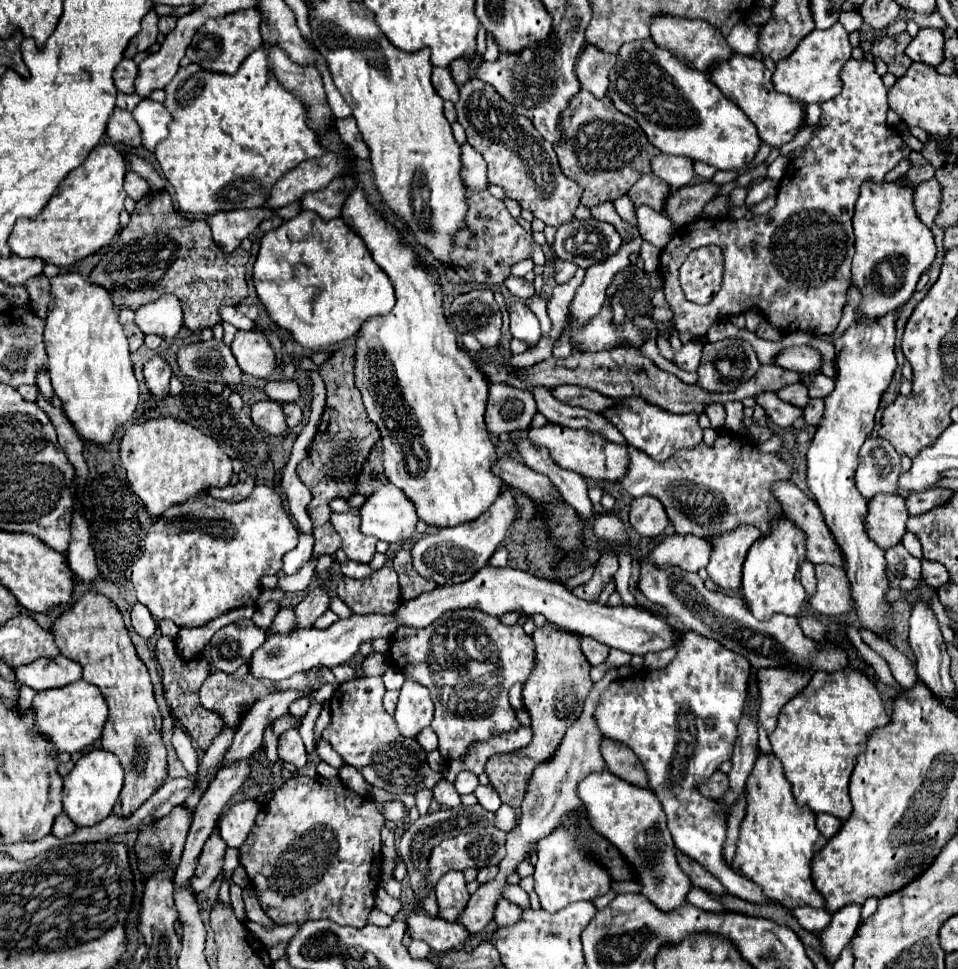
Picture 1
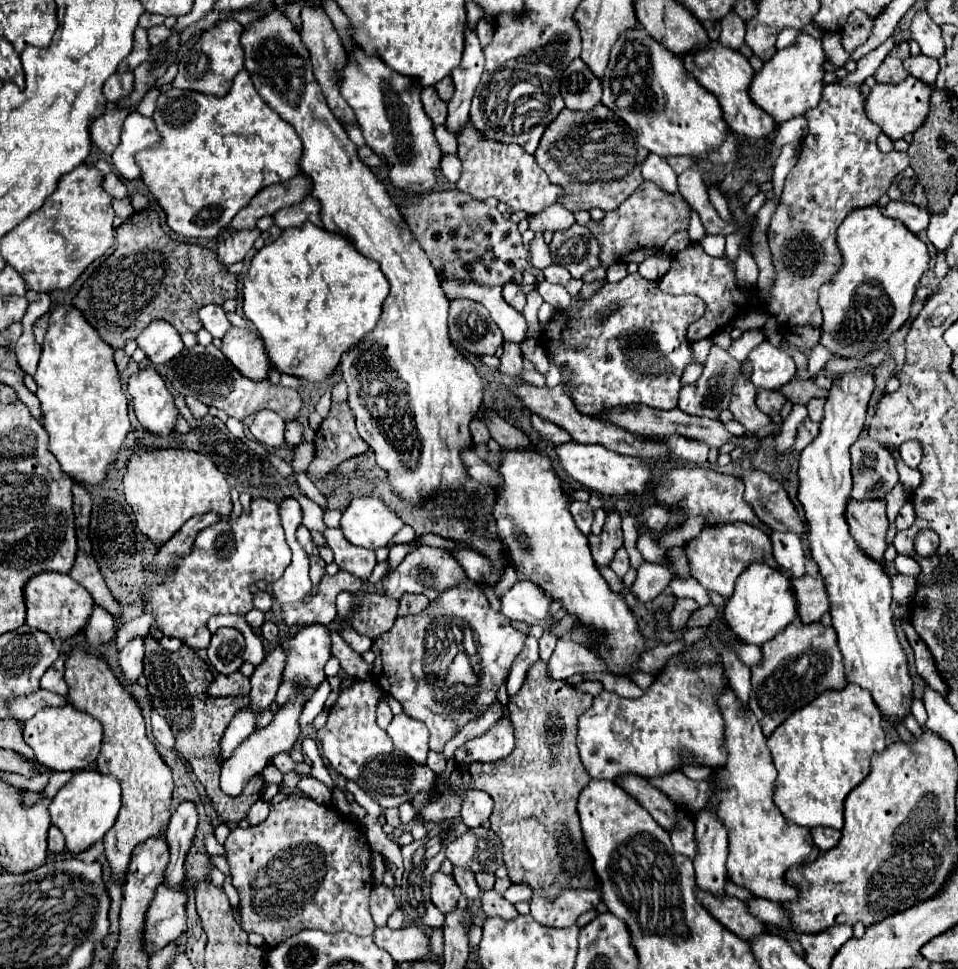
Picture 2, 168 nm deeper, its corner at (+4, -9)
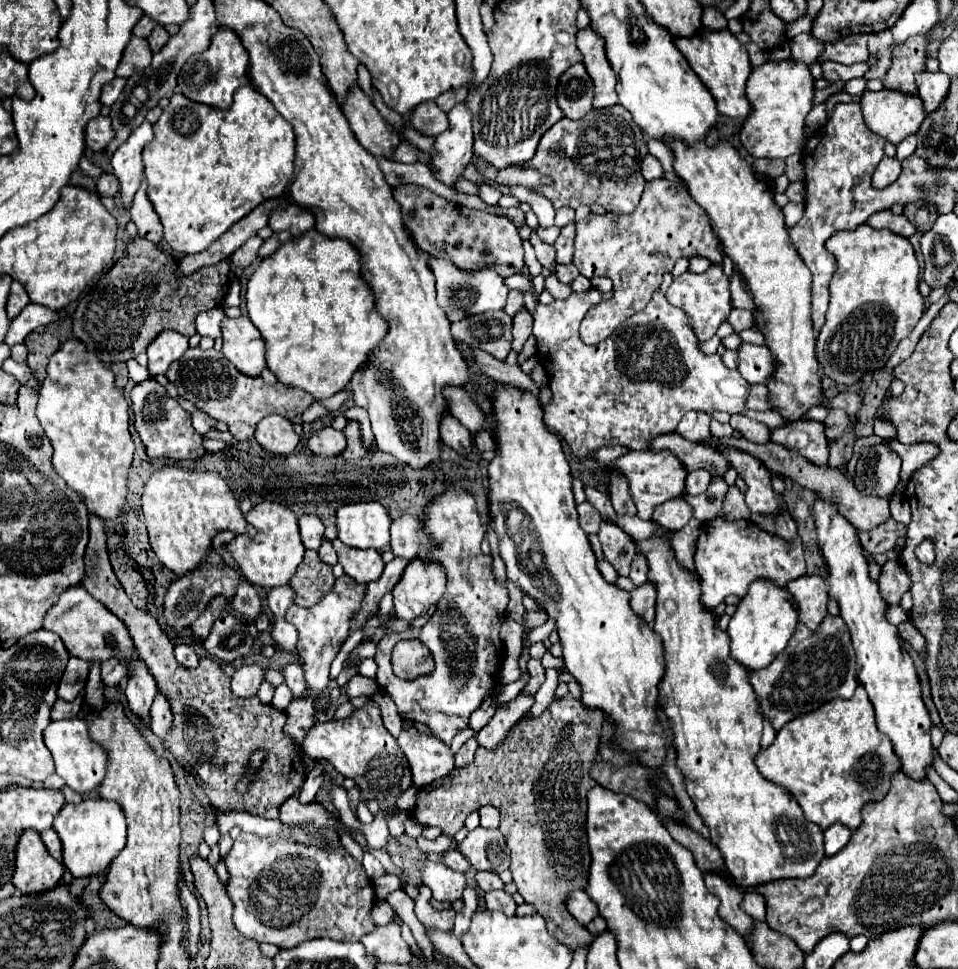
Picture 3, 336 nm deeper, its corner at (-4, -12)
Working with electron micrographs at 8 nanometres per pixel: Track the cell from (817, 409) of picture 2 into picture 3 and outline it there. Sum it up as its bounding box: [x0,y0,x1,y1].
[824,410,856,468]

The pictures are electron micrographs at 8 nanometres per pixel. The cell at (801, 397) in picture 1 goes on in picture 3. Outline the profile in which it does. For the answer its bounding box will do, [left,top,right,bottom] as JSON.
[746,384,770,410]

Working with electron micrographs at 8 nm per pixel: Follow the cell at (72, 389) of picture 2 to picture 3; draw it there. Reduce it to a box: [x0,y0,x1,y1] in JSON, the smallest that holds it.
[36,340,134,520]

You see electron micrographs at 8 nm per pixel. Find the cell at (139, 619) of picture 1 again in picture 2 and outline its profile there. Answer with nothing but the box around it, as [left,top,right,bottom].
[120,637,146,683]

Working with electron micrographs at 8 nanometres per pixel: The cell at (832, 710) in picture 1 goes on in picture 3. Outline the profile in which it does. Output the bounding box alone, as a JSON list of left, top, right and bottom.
[754,686,900,830]

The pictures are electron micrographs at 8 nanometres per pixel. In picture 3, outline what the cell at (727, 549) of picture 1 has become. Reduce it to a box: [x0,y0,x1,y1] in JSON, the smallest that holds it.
[694,518,806,610]

